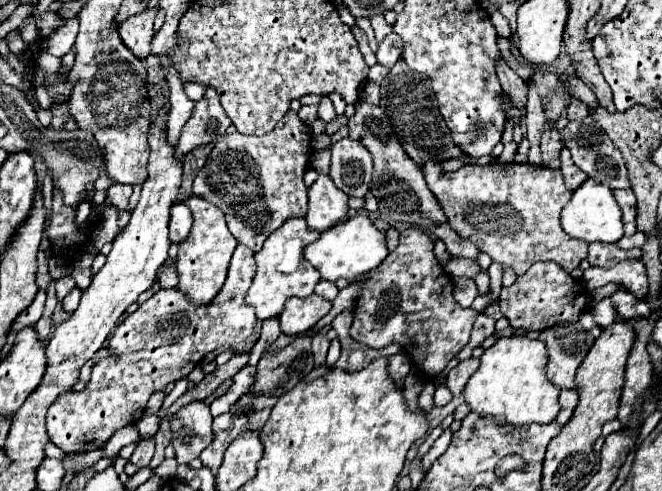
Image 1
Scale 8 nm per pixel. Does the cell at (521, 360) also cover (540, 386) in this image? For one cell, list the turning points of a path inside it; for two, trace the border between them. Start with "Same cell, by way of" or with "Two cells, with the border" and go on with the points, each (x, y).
Same cell, by way of (530, 371)

